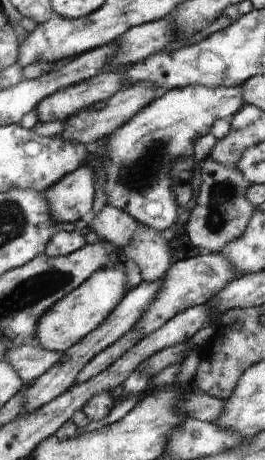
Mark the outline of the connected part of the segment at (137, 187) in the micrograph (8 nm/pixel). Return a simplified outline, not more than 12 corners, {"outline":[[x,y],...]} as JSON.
{"outline":[[184,86],[90,146],[106,203],[157,232],[181,213],[172,166],[242,86]]}

